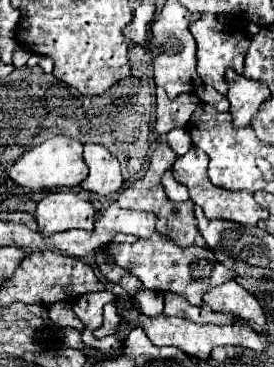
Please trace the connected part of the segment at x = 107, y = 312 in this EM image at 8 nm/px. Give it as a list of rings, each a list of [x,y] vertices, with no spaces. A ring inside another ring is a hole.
[[[116,302],[106,304],[104,306],[104,322],[102,322],[100,328],[94,330],[94,336],[96,338],[104,338],[104,336],[110,336],[110,334],[116,334],[120,322],[122,322],[122,318],[118,314],[118,304]]]

